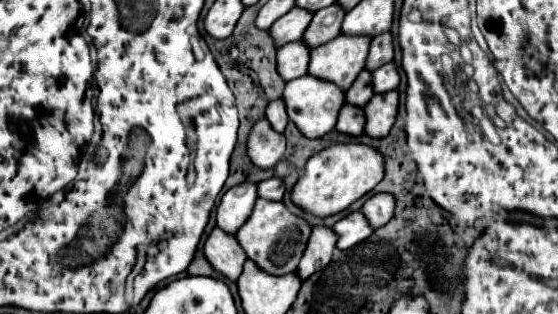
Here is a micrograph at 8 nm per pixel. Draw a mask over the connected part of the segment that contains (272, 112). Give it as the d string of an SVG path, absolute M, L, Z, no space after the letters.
M281 99L277 101L271 101L265 109L265 119L269 121L269 125L277 131L277 133L283 133L283 129L287 127L289 119L287 119L287 111L285 111L285 105Z

